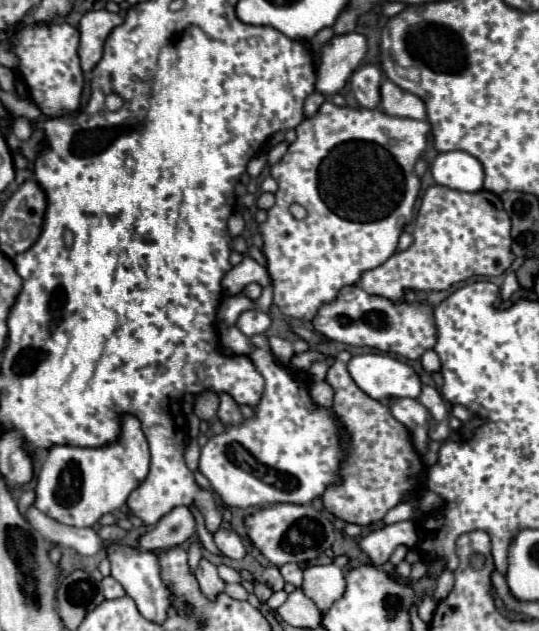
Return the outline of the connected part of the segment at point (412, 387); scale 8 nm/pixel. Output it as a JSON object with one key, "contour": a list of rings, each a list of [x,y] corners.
{"contour":[[[356,355],[348,361],[348,373],[354,383],[376,401],[418,397],[422,391],[416,371],[390,355]]]}

